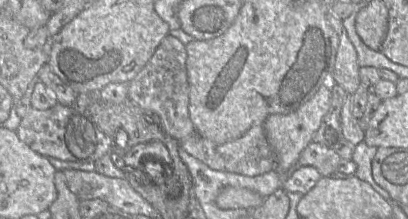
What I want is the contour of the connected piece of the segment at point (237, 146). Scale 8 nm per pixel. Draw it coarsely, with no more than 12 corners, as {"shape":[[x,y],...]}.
{"shape":[[263,124],[223,144],[198,133],[180,148],[216,171],[253,177],[276,159]]}

